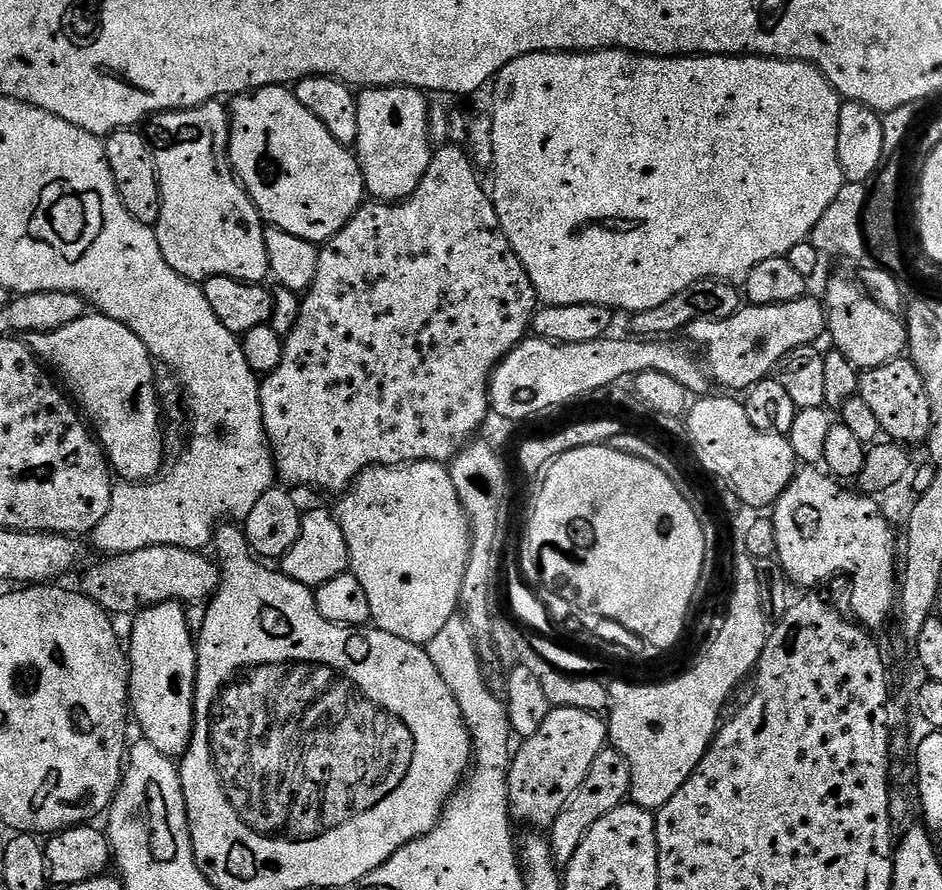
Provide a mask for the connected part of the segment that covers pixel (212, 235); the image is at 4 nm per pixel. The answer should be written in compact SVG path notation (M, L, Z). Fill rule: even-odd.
M211 100L197 108L158 112L147 125L146 135L152 146L162 194L162 214L154 226L158 246L162 246L162 258L166 258L166 262L187 280L203 282L215 276L225 276L247 284L264 284L270 276L264 237L266 225L228 161L229 109L222 105L220 100Z

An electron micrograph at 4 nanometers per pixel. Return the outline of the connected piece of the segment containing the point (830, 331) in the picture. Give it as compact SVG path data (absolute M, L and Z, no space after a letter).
M836 276L822 295L826 332L829 337L832 335L831 347L841 352L857 370L877 368L901 359L908 347L908 330L903 319L890 314L890 310L882 310L882 306L878 306L878 302L874 302L855 279L852 280Z

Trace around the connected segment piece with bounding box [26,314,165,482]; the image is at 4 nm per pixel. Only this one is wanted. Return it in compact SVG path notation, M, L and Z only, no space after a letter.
M85 314L82 318L78 318L78 322L62 326L62 330L27 333L26 343L55 373L59 383L66 389L67 395L78 405L91 431L100 441L113 473L121 481L148 482L161 475L165 467L164 420L160 417L160 400L156 397L157 365L146 350L142 338L138 338L134 330L130 330L122 322L114 322L108 316Z

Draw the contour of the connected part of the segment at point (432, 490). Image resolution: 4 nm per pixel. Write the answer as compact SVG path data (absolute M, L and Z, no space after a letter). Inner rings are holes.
M416 460L412 464L367 468L339 500L340 505L334 508L334 515L340 521L342 534L346 534L350 571L358 578L358 582L362 582L362 587L366 590L366 599L370 601L371 623L386 634L394 634L394 638L402 638L402 642L427 646L434 634L438 634L442 626L446 626L446 622L450 622L453 616L457 615L462 594L462 578L466 578L468 555L472 549L472 530L468 526L468 515L464 513L458 490L454 490L454 482L450 478L448 468L433 460Z

